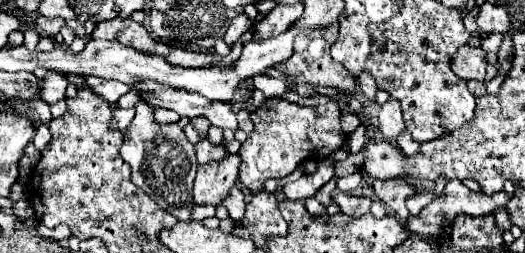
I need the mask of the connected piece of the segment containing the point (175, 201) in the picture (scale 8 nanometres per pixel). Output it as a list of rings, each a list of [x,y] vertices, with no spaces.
[[[147,103],[135,105],[137,113],[131,127],[125,131],[125,141],[121,145],[121,157],[131,165],[133,183],[143,189],[161,209],[177,217],[179,221],[191,221],[193,203],[193,179],[197,171],[195,147],[187,141],[183,129],[175,125],[157,125],[153,119],[153,109]]]

